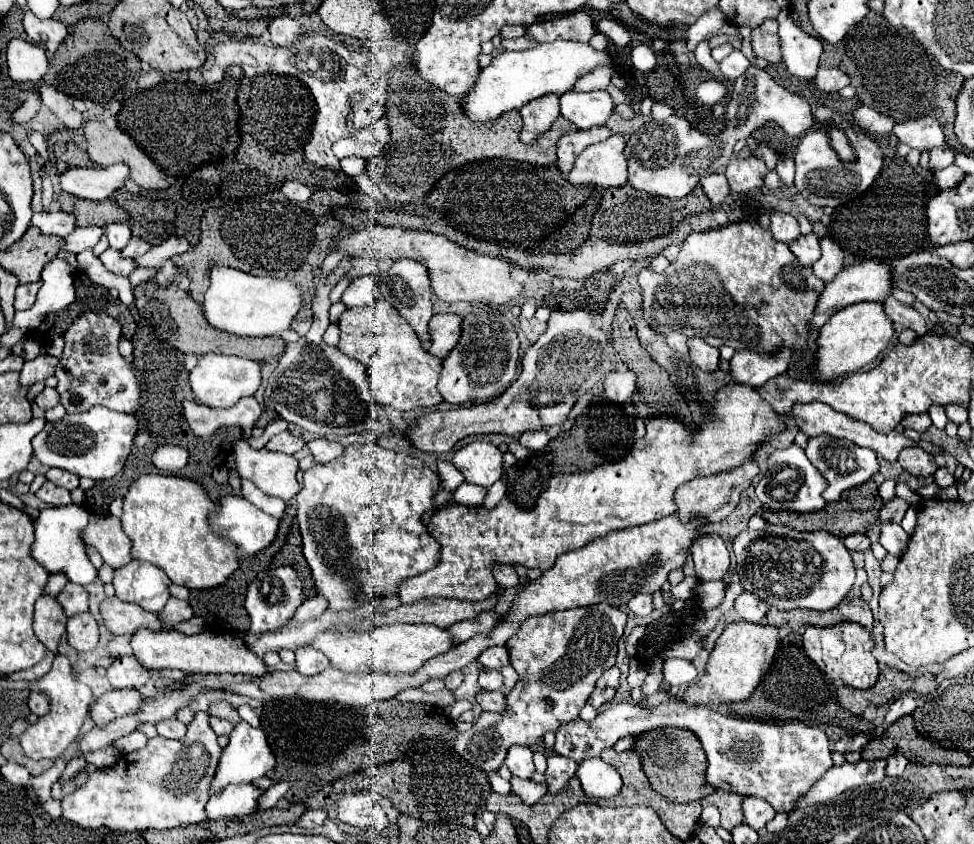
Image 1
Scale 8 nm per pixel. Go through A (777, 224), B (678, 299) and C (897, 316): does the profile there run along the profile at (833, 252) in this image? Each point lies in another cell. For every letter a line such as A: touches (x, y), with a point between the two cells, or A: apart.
A: apart
B: touches (817, 275)
C: apart

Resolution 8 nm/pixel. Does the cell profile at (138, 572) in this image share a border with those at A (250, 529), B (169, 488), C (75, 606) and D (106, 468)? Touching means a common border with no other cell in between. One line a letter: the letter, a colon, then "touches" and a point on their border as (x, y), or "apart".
A: apart
B: touches (156, 565)
C: apart
D: apart

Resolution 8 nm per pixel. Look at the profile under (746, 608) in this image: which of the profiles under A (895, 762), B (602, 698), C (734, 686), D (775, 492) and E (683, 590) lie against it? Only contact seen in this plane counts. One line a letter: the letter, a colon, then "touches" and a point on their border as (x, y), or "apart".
A: apart
B: apart
C: touches (751, 621)
D: apart
E: apart

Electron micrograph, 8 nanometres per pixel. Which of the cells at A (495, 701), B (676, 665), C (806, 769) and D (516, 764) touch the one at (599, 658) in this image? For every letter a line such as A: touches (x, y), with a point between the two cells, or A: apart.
A: touches (498, 713)
B: apart
C: touches (565, 722)
D: touches (510, 746)

